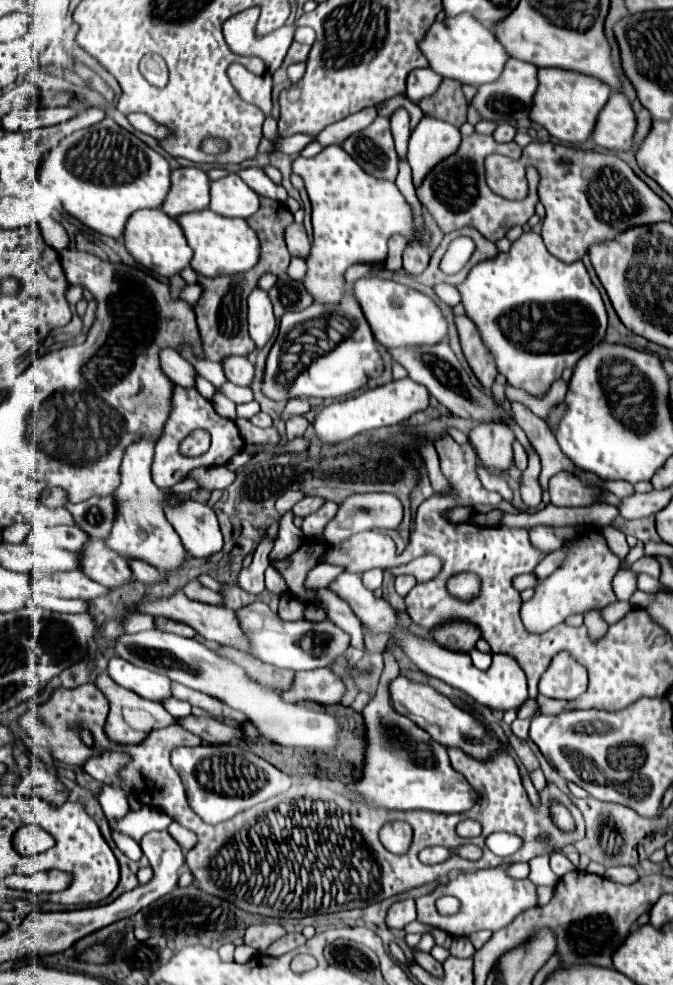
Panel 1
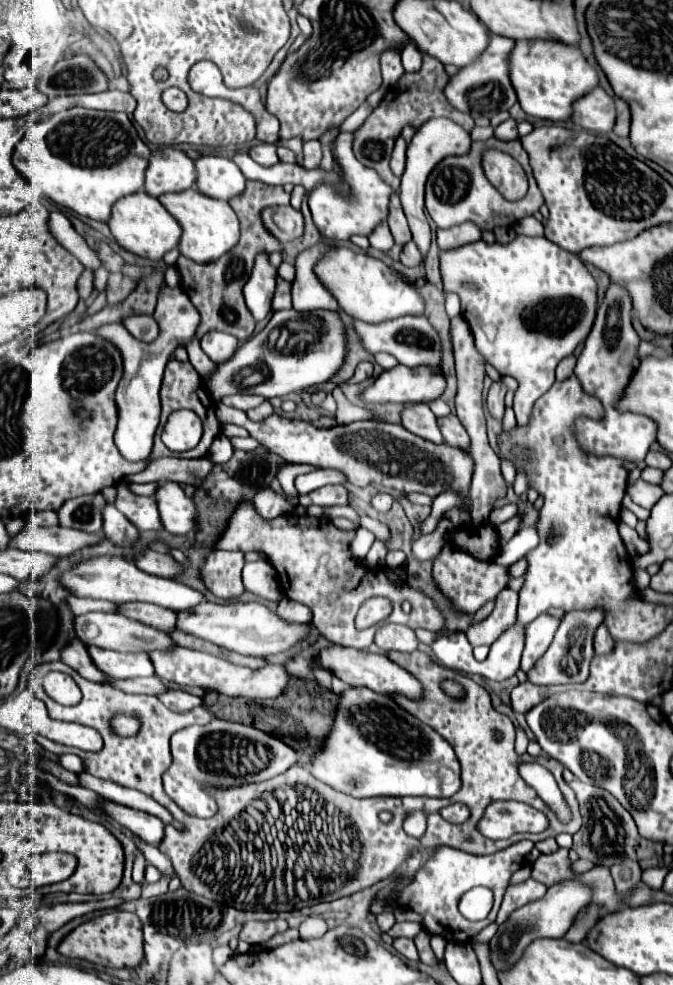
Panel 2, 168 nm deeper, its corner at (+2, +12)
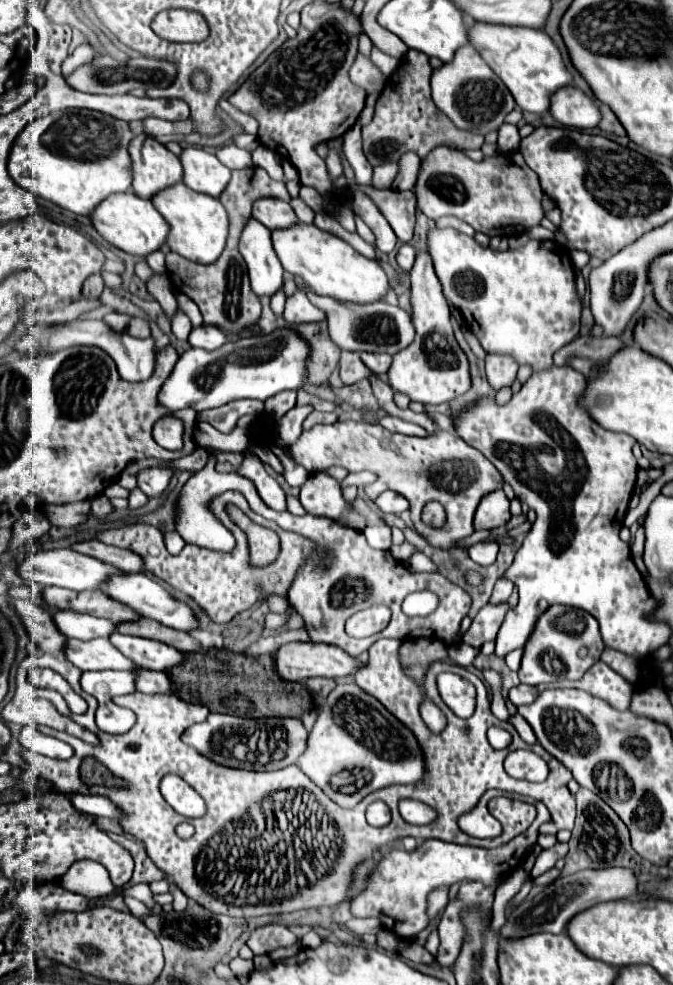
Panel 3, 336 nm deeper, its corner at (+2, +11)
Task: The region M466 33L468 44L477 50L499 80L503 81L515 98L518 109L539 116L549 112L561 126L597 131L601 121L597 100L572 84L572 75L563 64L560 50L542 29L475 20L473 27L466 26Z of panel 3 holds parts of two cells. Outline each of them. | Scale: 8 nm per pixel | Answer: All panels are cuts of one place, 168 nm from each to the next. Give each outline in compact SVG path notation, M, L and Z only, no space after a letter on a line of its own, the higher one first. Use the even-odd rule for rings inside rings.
M475 20L473 27L466 26L468 44L481 55L491 70L509 89L516 106L524 112L543 115L549 110L552 94L572 84L572 75L565 68L560 50L552 37L542 29L484 23Z
M573 84L552 94L548 112L561 126L577 130L595 132L601 121L597 100Z

